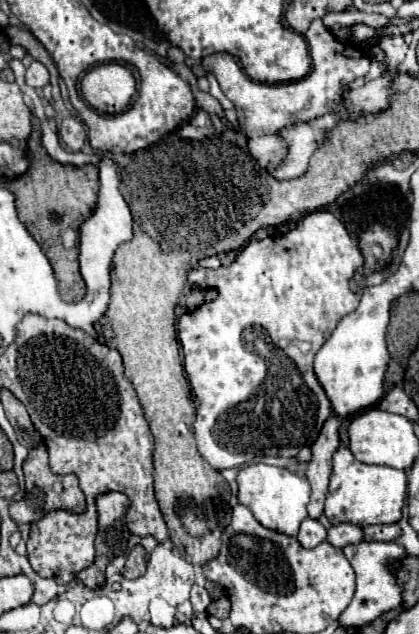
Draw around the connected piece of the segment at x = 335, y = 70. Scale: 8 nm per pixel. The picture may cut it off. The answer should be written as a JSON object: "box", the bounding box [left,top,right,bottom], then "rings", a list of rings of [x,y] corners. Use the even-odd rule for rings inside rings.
{"box":[202,20,372,170],"rings":[[[314,20],[304,34],[308,46],[310,46],[310,58],[314,62],[314,70],[296,82],[286,84],[260,84],[252,82],[246,72],[240,68],[234,56],[226,52],[210,54],[202,58],[202,66],[206,72],[212,72],[226,94],[226,98],[234,104],[238,112],[238,128],[248,140],[248,152],[250,156],[266,170],[274,170],[282,166],[288,146],[282,138],[282,130],[292,128],[298,122],[308,122],[312,118],[318,118],[322,114],[328,114],[332,108],[336,108],[342,102],[344,88],[354,82],[360,76],[366,76],[370,70],[372,58],[358,50],[356,46],[342,44],[332,36],[330,30],[324,28],[322,20]]]}

